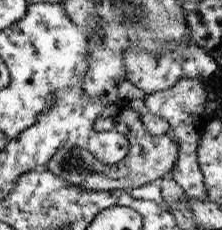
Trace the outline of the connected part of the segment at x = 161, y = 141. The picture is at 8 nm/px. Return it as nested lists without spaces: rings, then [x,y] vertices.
[[[115,103],[109,104],[95,120],[95,131],[119,131],[130,143],[128,154],[117,163],[107,164],[99,161],[90,151],[84,147],[64,147],[60,149],[48,161],[47,170],[56,176],[69,181],[73,187],[83,187],[88,190],[111,191],[149,185],[151,181],[160,181],[162,178],[170,178],[178,158],[178,141],[174,133],[169,129],[163,135],[150,135],[140,120],[140,115],[130,106]]]

